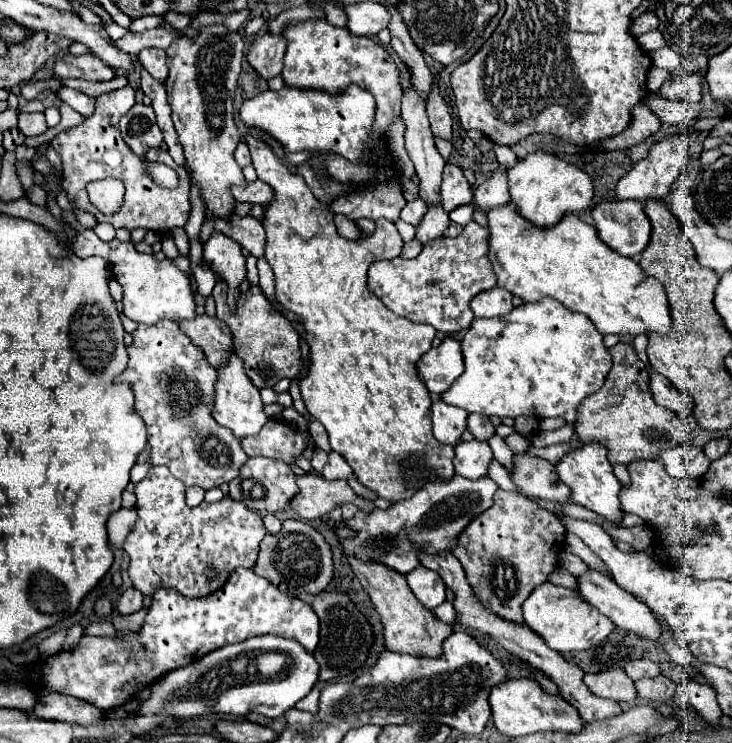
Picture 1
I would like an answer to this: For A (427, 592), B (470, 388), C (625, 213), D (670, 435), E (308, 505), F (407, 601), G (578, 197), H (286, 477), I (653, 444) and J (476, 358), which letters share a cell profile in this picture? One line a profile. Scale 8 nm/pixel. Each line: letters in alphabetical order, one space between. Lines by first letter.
A
B J
C
D I
E
F
G
H

